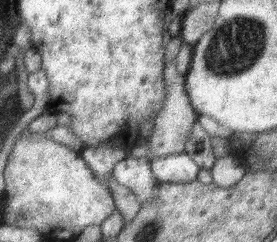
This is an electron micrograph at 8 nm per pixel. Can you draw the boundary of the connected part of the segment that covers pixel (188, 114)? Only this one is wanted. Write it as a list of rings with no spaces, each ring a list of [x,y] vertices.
[[[177,59],[166,63],[164,67],[164,83],[166,83],[166,102],[162,106],[162,110],[158,110],[158,114],[154,116],[154,128],[152,136],[147,138],[143,144],[134,146],[129,151],[129,156],[134,158],[154,158],[163,157],[172,153],[182,153],[184,142],[190,138],[192,134],[192,126],[198,121],[199,113],[194,110],[188,96],[185,77],[176,70]]]

